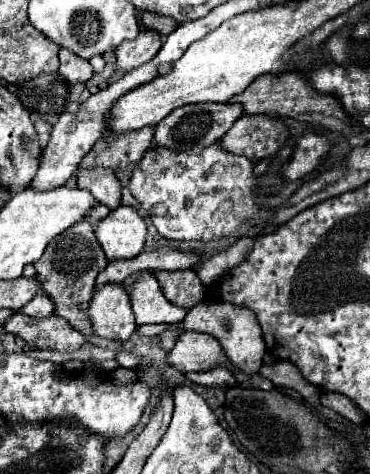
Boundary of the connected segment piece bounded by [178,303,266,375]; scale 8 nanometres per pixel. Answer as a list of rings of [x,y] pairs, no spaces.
[[[198,303],[188,311],[186,319],[182,323],[178,323],[178,327],[182,327],[184,331],[210,333],[212,337],[216,337],[220,341],[226,357],[230,359],[230,363],[236,369],[240,369],[242,373],[256,375],[260,371],[262,357],[266,353],[266,345],[264,345],[262,329],[250,309],[236,307],[232,303]]]

